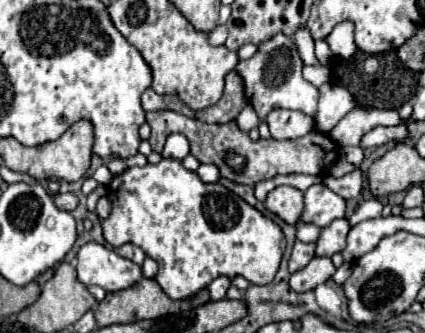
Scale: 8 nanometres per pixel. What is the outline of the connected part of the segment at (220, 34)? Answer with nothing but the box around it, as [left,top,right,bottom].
[209,25,227,45]

